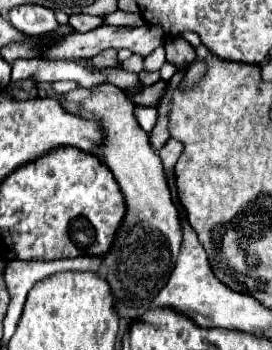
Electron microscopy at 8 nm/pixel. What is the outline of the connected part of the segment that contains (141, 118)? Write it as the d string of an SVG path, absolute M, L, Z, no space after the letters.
M135 108L135 116L145 132L151 132L157 124L157 118L159 118L157 108Z

